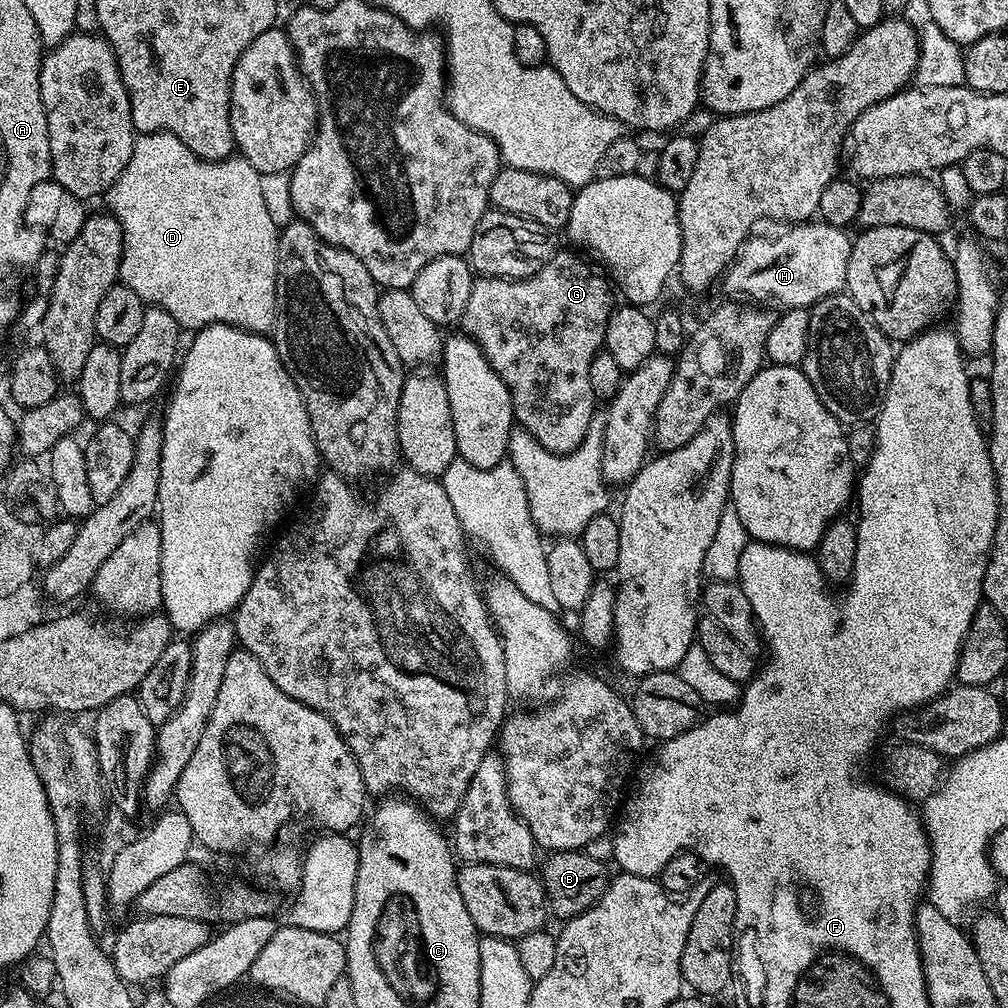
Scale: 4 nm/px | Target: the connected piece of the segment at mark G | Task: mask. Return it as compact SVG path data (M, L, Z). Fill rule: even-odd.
M556 251L550 262L524 280L477 275L472 281L470 302L466 302L466 310L458 322L459 327L464 327L463 335L480 347L492 369L506 382L512 395L515 423L525 428L543 448L559 456L568 455L580 445L592 417L597 415L598 401L594 390L590 390L590 362L604 348L606 326L614 311L614 288L609 277L599 276L583 260L583 255L572 252Z

